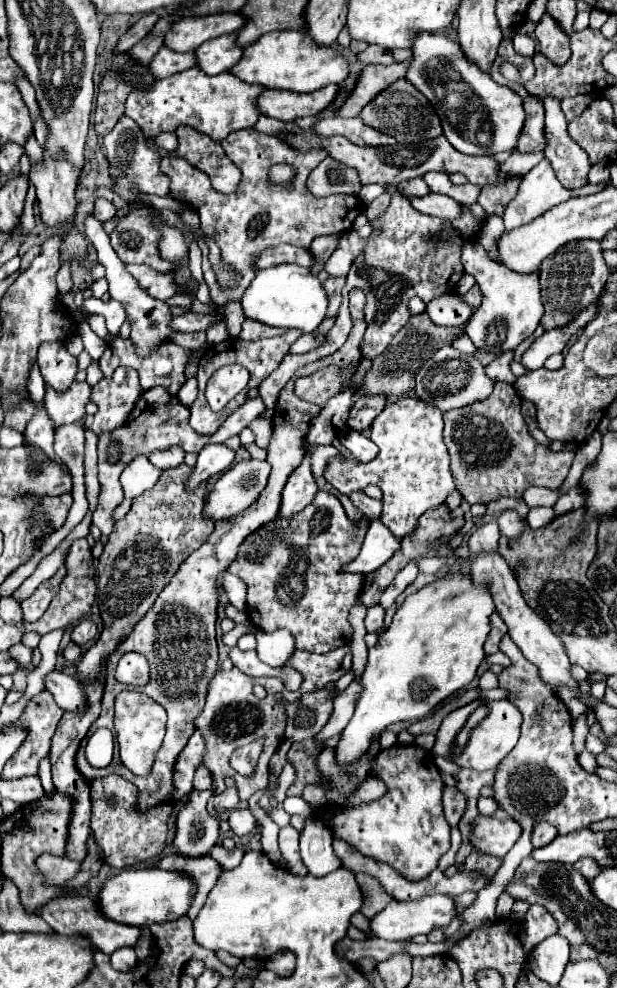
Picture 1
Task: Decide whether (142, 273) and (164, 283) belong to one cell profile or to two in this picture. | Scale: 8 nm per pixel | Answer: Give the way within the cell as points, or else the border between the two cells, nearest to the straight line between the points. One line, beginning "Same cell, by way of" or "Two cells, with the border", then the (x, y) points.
Same cell, by way of (153, 280)

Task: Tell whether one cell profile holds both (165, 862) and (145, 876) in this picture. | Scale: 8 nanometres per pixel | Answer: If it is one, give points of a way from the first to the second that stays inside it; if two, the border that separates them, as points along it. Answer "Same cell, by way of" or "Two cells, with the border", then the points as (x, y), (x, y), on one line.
Two cells, with the border (153, 864), (160, 869), (178, 870), (194, 878), (197, 885), (197, 893), (194, 895), (193, 905), (190, 907), (187, 915)

